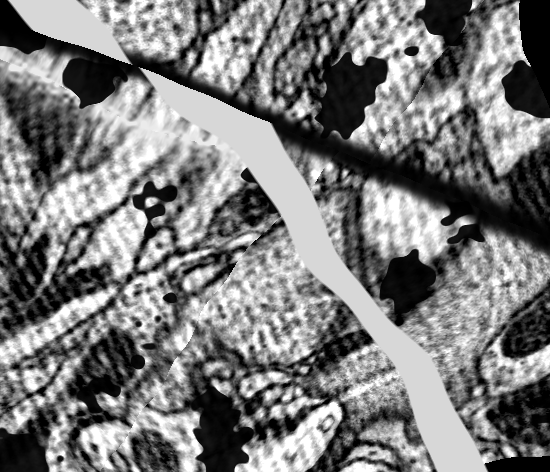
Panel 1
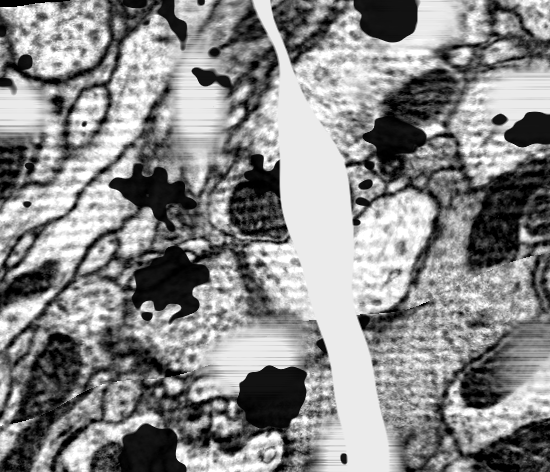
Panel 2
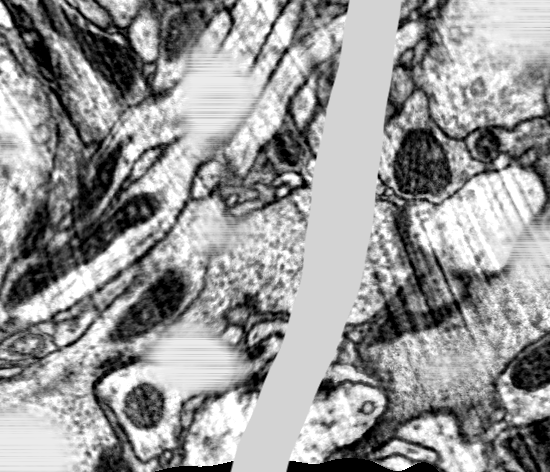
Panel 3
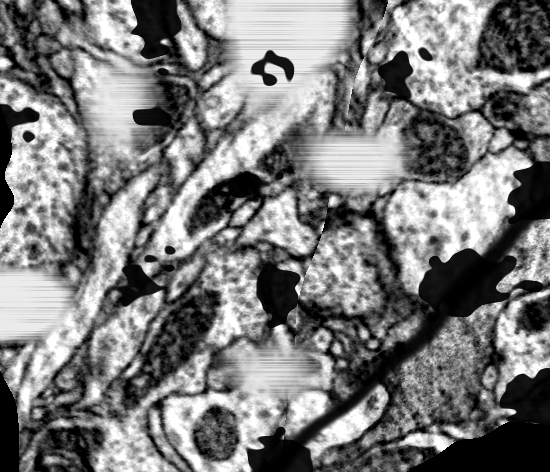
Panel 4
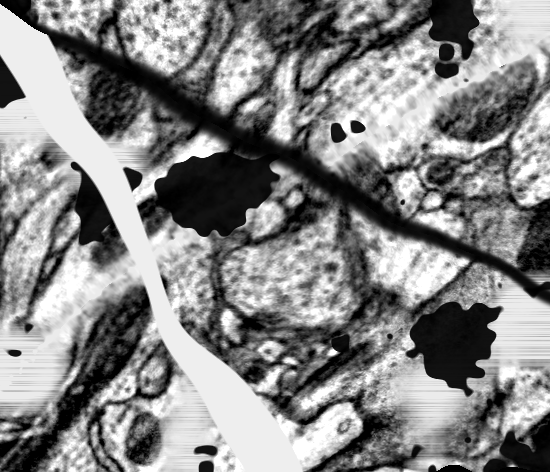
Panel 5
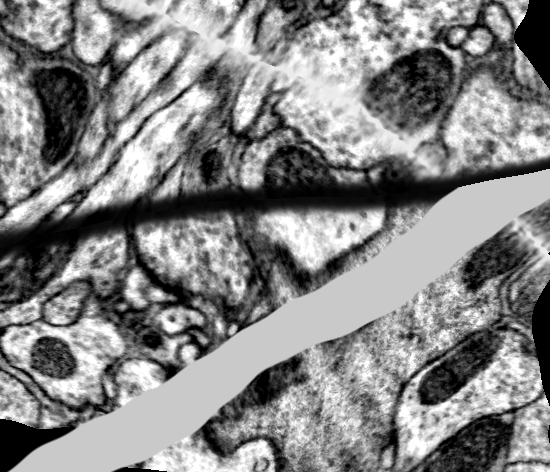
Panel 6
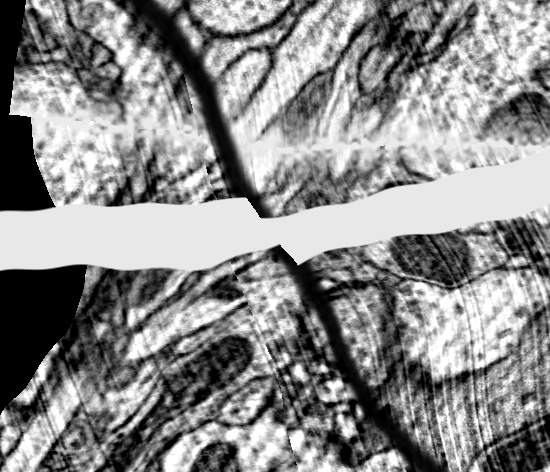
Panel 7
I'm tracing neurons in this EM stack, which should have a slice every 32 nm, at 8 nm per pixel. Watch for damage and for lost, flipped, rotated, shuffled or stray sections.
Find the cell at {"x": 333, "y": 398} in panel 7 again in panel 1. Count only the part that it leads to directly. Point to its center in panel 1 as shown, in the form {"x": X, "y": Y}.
{"x": 251, "y": 386}

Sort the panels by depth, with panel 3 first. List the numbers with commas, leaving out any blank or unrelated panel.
3, 1, 2, 7, 6, 5, 4

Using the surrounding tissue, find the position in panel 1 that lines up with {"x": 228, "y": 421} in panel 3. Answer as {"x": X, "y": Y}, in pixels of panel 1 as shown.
{"x": 251, "y": 468}

